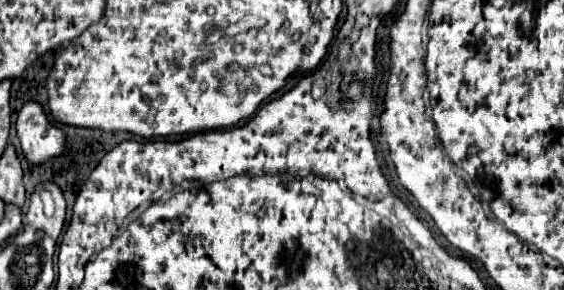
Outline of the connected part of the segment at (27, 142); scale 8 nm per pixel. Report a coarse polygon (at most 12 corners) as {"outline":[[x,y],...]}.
{"outline":[[39,102],[19,110],[17,136],[31,164],[65,154],[67,136]]}

